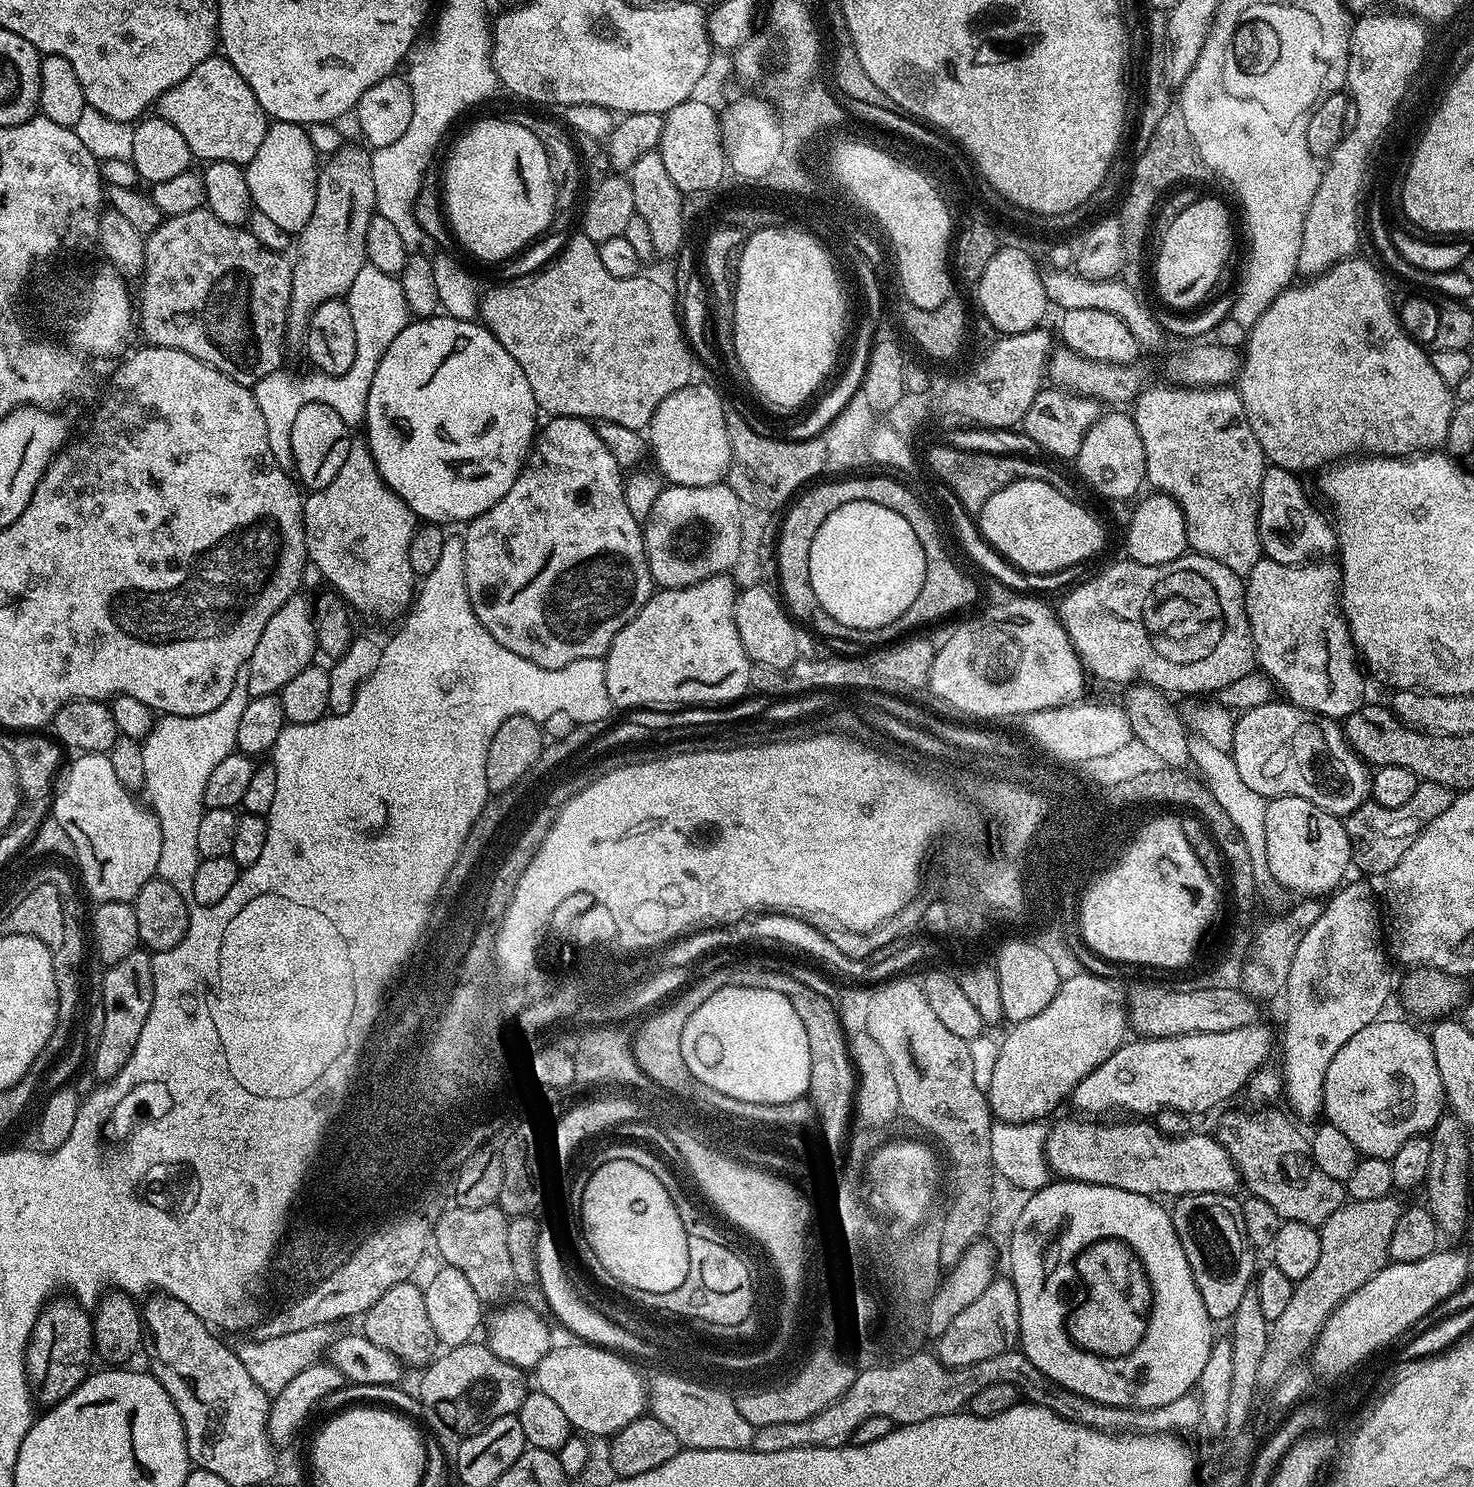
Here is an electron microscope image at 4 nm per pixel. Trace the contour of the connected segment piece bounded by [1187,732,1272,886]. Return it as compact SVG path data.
M1189 733L1187 738L1187 746L1189 747L1190 762L1204 772L1206 780L1204 780L1207 791L1214 794L1219 805L1229 815L1238 832L1242 834L1242 840L1249 851L1250 864L1253 867L1254 880L1258 886L1264 886L1264 876L1272 876L1270 874L1270 866L1267 861L1267 845L1266 845L1266 806L1268 805L1267 797L1255 793L1243 782L1242 776L1238 773L1238 768L1230 752L1221 750L1213 743L1207 741L1205 736L1196 733Z

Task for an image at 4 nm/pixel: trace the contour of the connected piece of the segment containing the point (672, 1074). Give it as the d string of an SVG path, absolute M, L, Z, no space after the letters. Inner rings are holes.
M733 969L716 973L716 975L708 976L703 983L696 985L692 992L681 1000L676 1007L669 1009L663 1016L656 1017L652 1023L644 1028L641 1032L640 1042L633 1046L633 1056L637 1060L638 1066L660 1087L664 1087L673 1093L679 1093L682 1088L690 1084L688 1068L684 1065L682 1058L682 1030L686 1026L686 1022L690 1022L690 1014L694 1014L694 1010L698 1010L698 1006L702 1006L702 1002L706 1002L706 998L710 998L710 994L718 994L718 990L722 990L726 986L736 984L736 976L733 976Z

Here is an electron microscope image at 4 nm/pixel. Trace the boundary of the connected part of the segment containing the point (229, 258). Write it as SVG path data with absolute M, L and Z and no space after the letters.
M207 207L199 208L198 210L190 210L190 214L178 214L177 216L169 216L161 219L160 225L153 232L147 233L144 242L144 275L142 277L142 283L144 283L144 298L142 304L138 306L138 328L144 331L144 336L149 345L157 348L169 348L170 350L182 350L186 354L190 354L194 358L198 358L202 362L206 362L211 368L218 369L222 374L226 374L230 378L234 378L234 382L239 384L246 384L249 386L255 386L258 382L262 382L262 378L266 378L266 374L274 374L281 371L282 365L280 364L284 360L284 344L286 345L286 337L288 334L288 307L290 306L290 298L292 297L292 260L287 257L284 252L275 252L270 250L266 246L262 246L258 242L258 238L254 238L254 234L250 234L247 227L237 226L235 224L227 224L222 222L218 218L214 218L214 214L208 211Z

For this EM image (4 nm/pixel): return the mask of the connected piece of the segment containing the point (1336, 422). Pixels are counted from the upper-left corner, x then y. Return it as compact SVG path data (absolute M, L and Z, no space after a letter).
M1356 259L1339 260L1331 268L1305 279L1308 280L1305 284L1297 283L1285 288L1284 292L1274 298L1274 302L1270 302L1270 306L1266 306L1262 318L1258 318L1256 325L1247 333L1242 349L1244 360L1242 356L1242 363L1238 368L1238 391L1246 410L1246 418L1250 422L1250 430L1254 430L1254 438L1258 438L1258 446L1262 446L1265 461L1269 465L1304 474L1307 468L1319 470L1333 460L1351 457L1361 450L1382 456L1404 456L1421 450L1439 449L1448 439L1450 418L1454 411L1453 389L1442 382L1442 377L1434 370L1431 355L1409 336L1400 323L1397 305L1392 305L1388 284L1380 277L1379 270L1368 260Z

